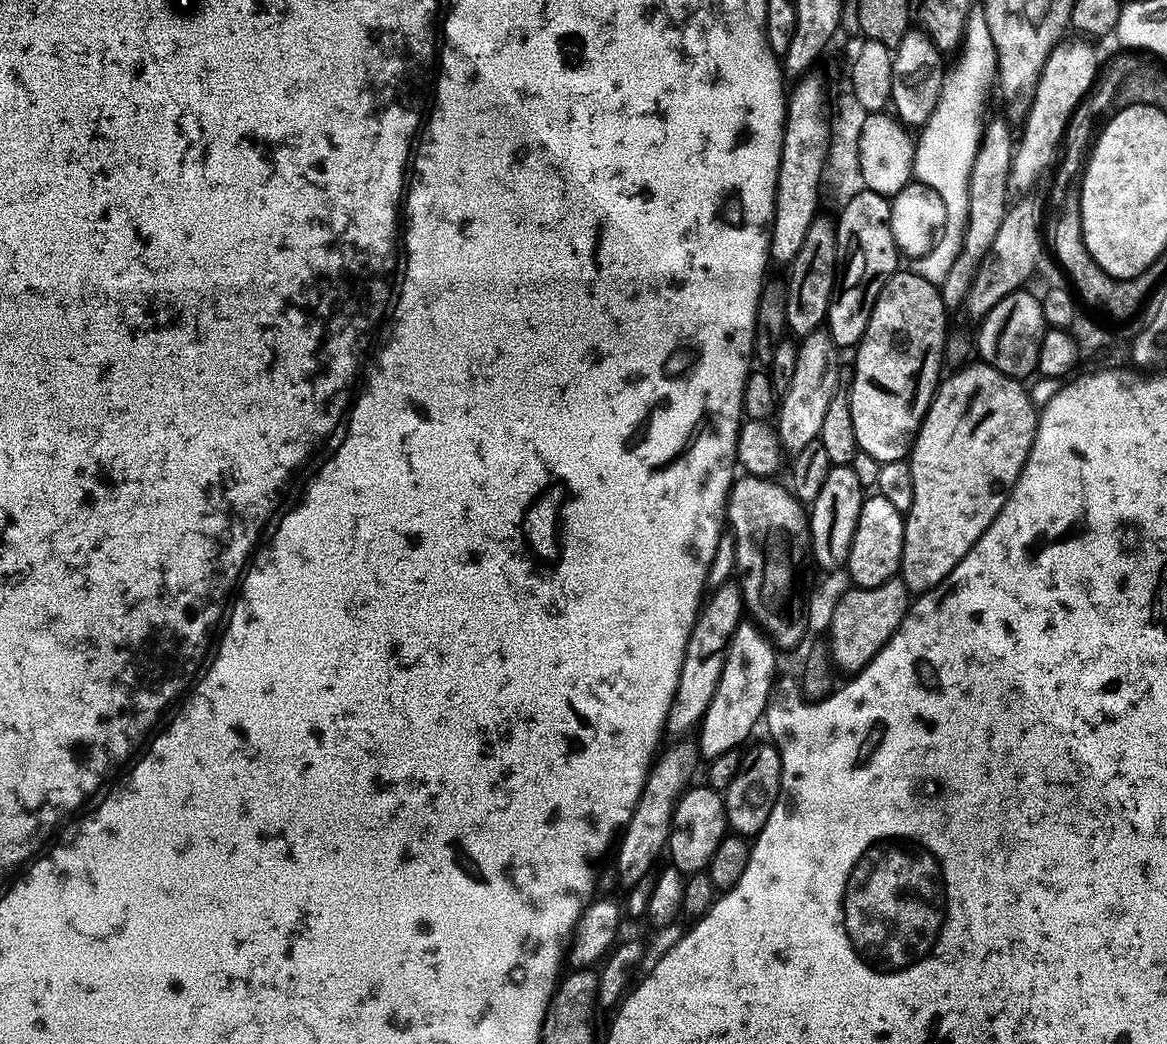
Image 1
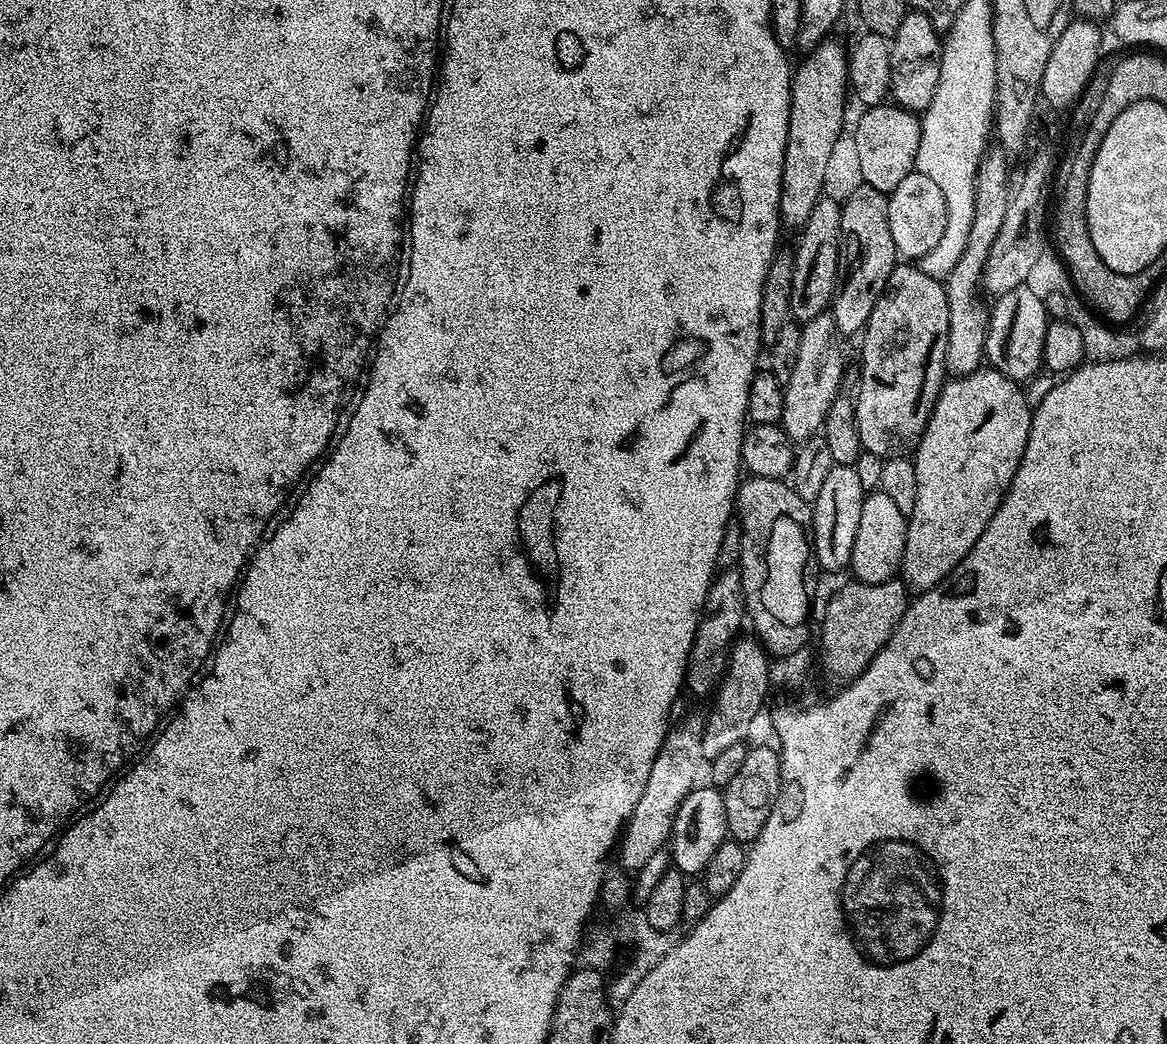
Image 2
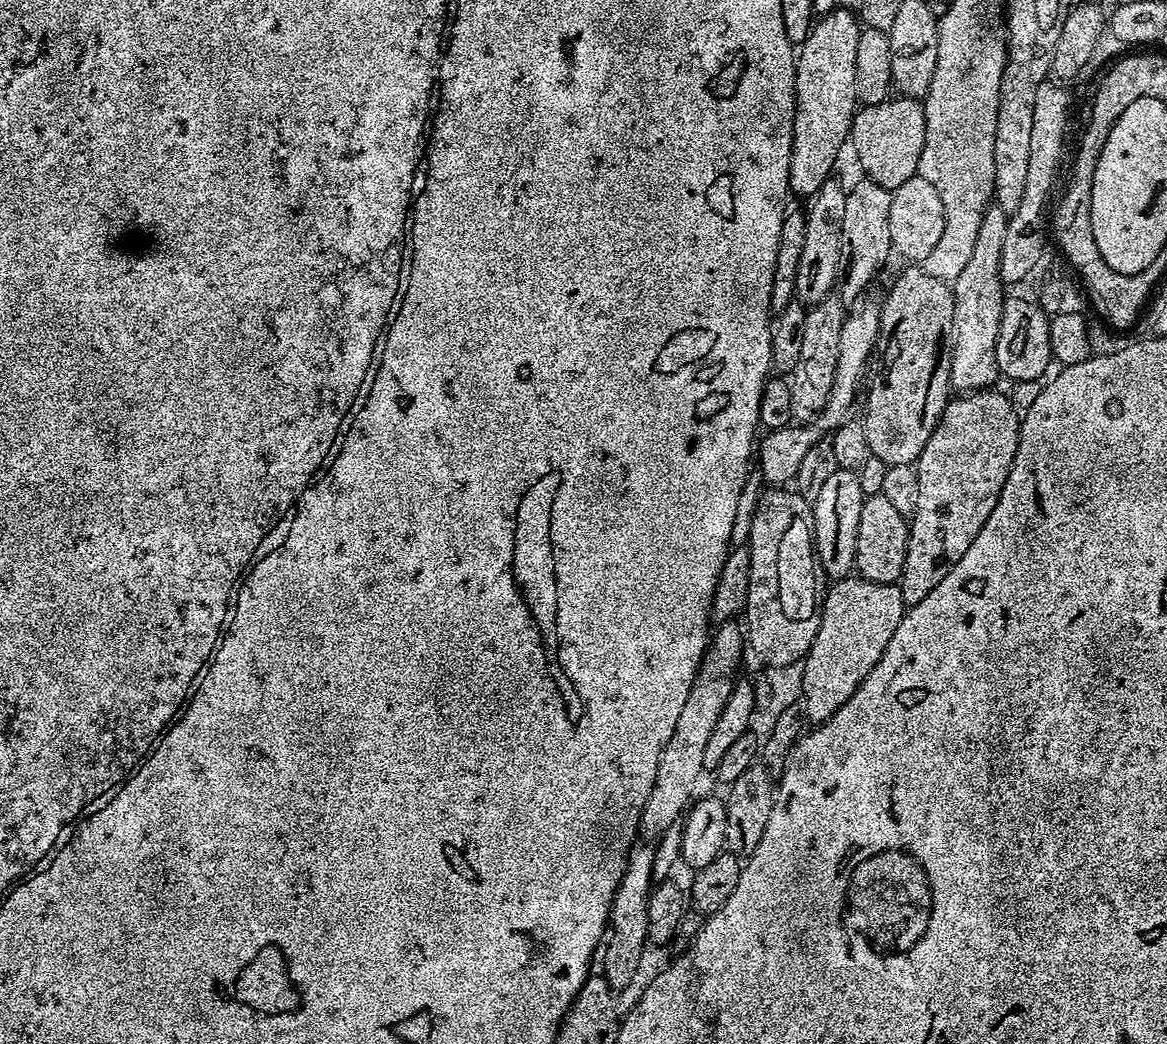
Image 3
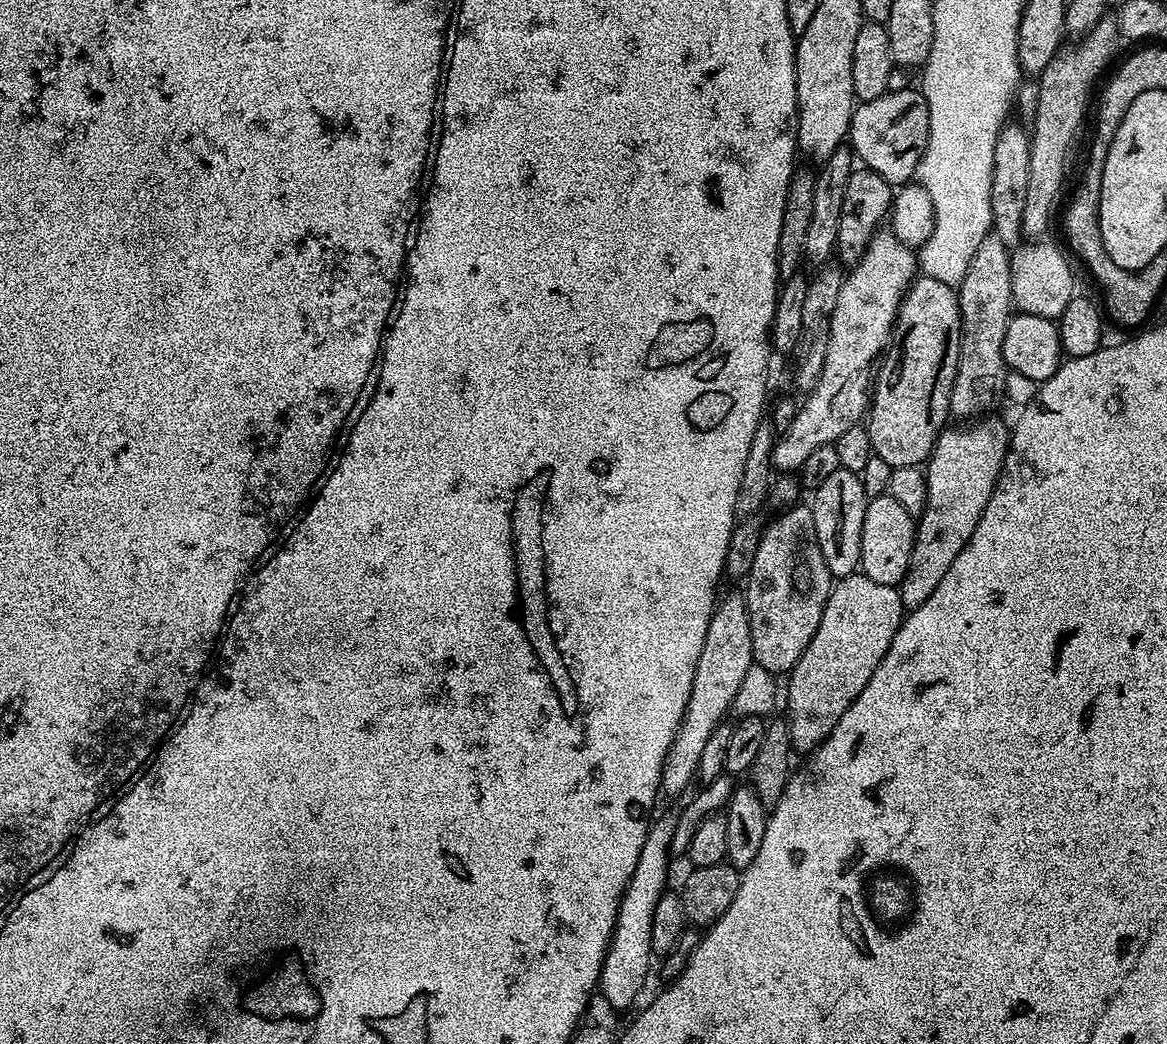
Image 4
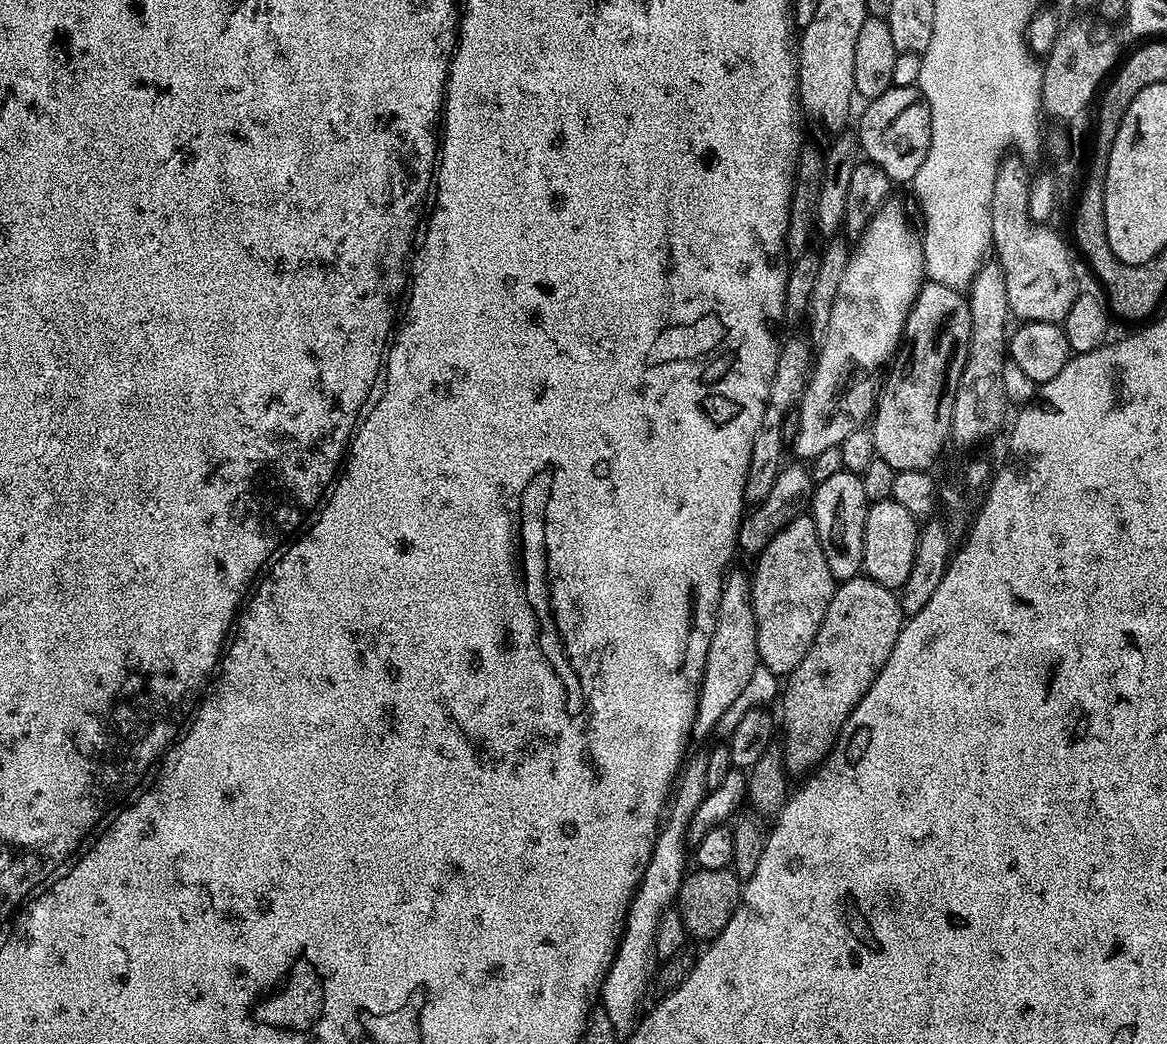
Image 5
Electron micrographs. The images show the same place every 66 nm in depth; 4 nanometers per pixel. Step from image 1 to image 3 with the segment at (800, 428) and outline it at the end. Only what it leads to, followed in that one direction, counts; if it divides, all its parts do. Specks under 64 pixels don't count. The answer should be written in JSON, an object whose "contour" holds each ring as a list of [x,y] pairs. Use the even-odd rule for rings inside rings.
{"contour":[[[831,294],[811,305],[802,327],[802,350],[791,373],[786,376],[790,386],[792,418],[796,422],[811,422],[820,415],[834,386],[834,370],[838,364],[838,334],[844,325],[846,306],[839,295]]]}

